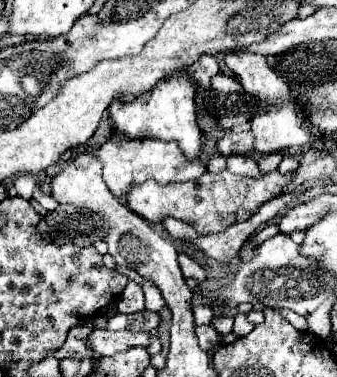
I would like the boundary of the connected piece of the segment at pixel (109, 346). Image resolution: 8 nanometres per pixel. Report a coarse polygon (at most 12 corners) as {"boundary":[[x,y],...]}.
{"boundary":[[93,330],[85,344],[99,356],[147,346],[147,332]]}

